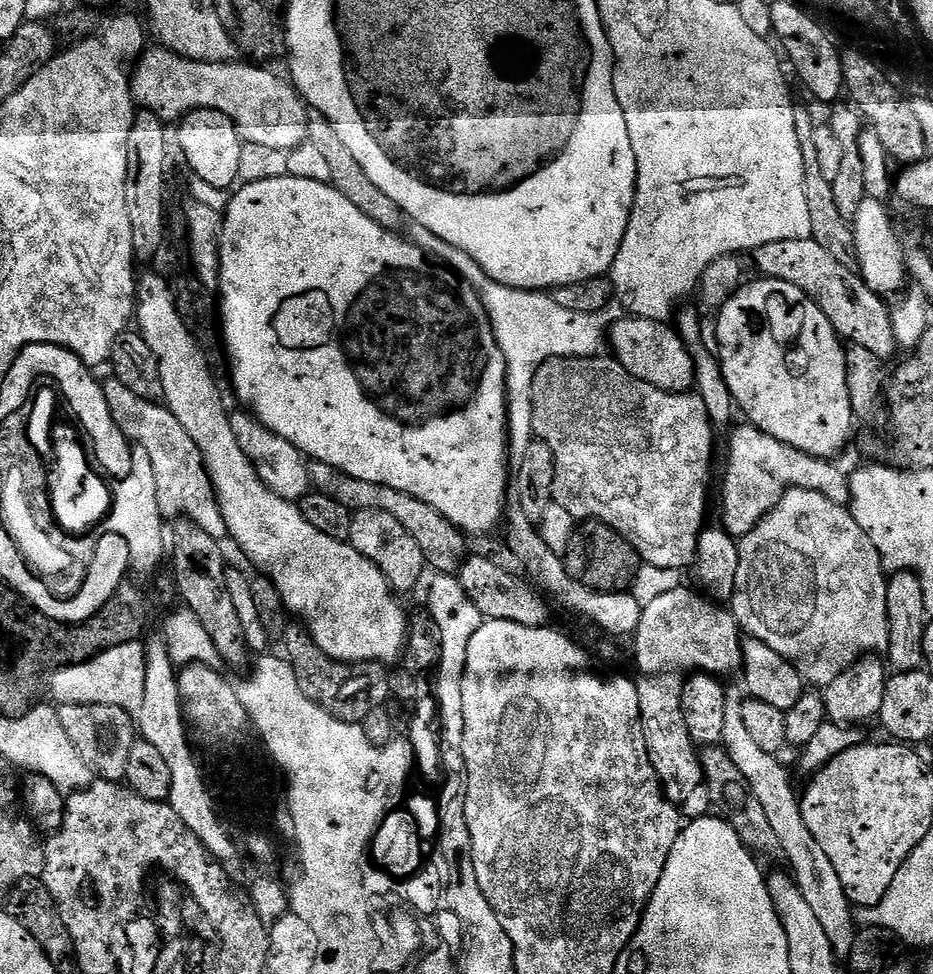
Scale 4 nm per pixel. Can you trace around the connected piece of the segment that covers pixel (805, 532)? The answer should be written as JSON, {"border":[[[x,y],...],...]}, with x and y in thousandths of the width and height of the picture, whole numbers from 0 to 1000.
{"border":[[[848,501],[836,512],[834,520],[830,520],[830,524],[825,524],[825,528],[821,528],[821,532],[817,532],[812,540],[808,540],[808,544],[804,544],[804,548],[792,551],[791,557],[793,572],[791,573],[790,604],[782,617],[782,627],[788,632],[790,641],[805,656],[819,659],[821,663],[825,663],[825,667],[830,667],[830,671],[842,676],[842,680],[851,683],[863,703],[882,708],[890,700],[894,700],[894,696],[898,696],[900,690],[916,682],[919,678],[931,671],[951,670],[954,655],[954,643],[950,630],[952,591],[947,578],[943,576],[941,565],[937,565],[937,556],[928,552],[924,540],[915,536],[912,525],[908,521],[890,515],[887,511],[870,503]]]}

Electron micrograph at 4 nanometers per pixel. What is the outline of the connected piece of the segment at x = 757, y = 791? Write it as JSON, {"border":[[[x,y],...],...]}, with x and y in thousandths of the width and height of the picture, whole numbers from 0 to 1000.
{"border":[[[790,706],[779,707],[780,720],[778,721],[778,742],[774,748],[774,767],[782,774],[787,786],[791,786],[791,792],[795,794],[795,799],[800,799],[804,811],[808,811],[808,819],[812,819],[812,823],[817,826],[821,841],[825,844],[830,857],[834,859],[835,868],[838,869],[838,880],[841,884],[845,883],[846,889],[849,890],[847,899],[852,903],[855,914],[860,914],[860,922],[864,922],[868,934],[877,943],[877,948],[881,950],[881,955],[885,955],[885,963],[890,963],[897,983],[908,984],[913,977],[920,960],[920,953],[915,948],[915,929],[909,923],[907,914],[902,914],[902,906],[899,905],[890,881],[885,881],[881,869],[872,864],[872,856],[868,856],[868,851],[864,849],[864,840],[860,840],[857,831],[855,809],[853,813],[844,791],[832,781],[835,779],[829,773],[816,770],[805,761],[804,753],[795,742],[797,719],[794,707]]]}

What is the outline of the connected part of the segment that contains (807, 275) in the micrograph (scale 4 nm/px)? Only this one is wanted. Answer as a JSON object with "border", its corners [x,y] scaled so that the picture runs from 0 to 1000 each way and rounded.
{"border":[[[847,244],[842,248],[821,248],[821,253],[812,253],[805,260],[804,267],[810,270],[810,275],[816,284],[824,287],[847,290],[847,294],[855,294],[869,306],[885,322],[890,335],[900,346],[901,350],[909,353],[925,355],[932,359],[942,370],[955,371],[954,368],[962,361],[962,354],[958,347],[956,321],[949,305],[930,297],[926,284],[914,276],[902,273],[902,269],[889,261],[883,254],[870,245]]]}

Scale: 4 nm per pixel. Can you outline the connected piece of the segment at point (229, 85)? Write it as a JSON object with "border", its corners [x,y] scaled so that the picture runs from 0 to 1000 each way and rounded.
{"border":[[[175,47],[155,52],[139,74],[141,102],[153,114],[169,117],[177,125],[192,124],[206,114],[228,111],[249,122],[265,147],[312,154],[330,144],[331,112],[308,81],[270,64],[226,66],[200,62]]]}

